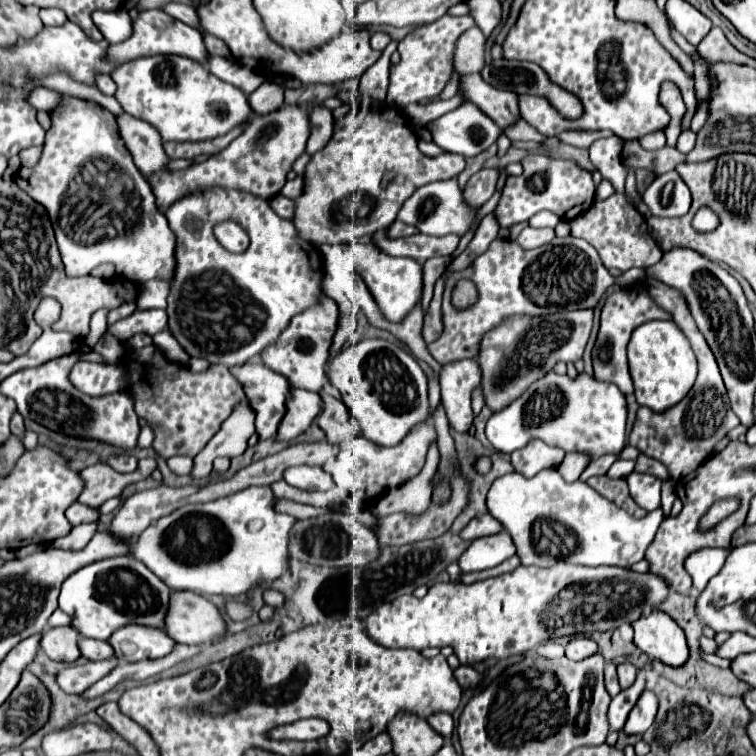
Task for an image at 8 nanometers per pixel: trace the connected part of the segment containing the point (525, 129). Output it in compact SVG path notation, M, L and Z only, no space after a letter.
M521 120L519 124L513 124L509 130L505 130L507 138L511 141L533 141L542 143L546 137L540 134L535 128L531 128L525 120Z

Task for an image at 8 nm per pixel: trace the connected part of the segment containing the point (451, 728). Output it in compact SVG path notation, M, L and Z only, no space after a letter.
M435 714L429 718L429 724L435 732L439 732L443 738L451 738L451 734L455 732L455 722L449 714Z

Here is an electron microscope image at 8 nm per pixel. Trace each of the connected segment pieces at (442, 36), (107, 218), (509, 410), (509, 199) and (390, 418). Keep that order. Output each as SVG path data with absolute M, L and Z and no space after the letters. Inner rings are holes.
M445 14L437 22L417 26L411 34L407 34L399 42L401 60L397 64L391 64L391 68L389 68L387 104L403 110L407 104L437 98L443 92L443 88L447 86L447 82L451 80L451 74L455 72L453 56L455 56L457 40L465 30L469 30L473 26L475 26L475 20L471 16Z
M65 96L61 106L51 112L51 120L53 128L47 132L39 164L35 168L21 168L17 174L17 184L33 200L47 208L55 228L65 272L69 276L85 276L95 266L111 262L117 268L117 274L131 282L143 284L157 278L171 284L177 266L175 234L169 228L167 218L155 204L151 184L133 164L131 152L127 150L119 134L117 118L95 102Z
M553 370L547 372L543 378L533 382L531 388L527 388L519 398L515 398L509 406L503 410L491 414L487 422L487 438L499 452L511 454L513 450L519 450L527 446L531 440L539 438L547 442L549 446L561 448L565 454L569 452L581 452L587 454L589 460L597 460L605 454L621 454L625 448L625 436L627 436L627 400L621 394L621 390L615 384L599 382L597 378L581 372L575 378L569 378L567 374L555 374Z
M529 154L521 164L523 174L507 178L503 196L495 208L501 228L509 228L517 222L527 222L541 210L551 210L563 220L573 220L595 202L595 182L591 180L591 174L581 170L575 162L549 158L547 154Z
M361 340L329 362L331 386L341 392L349 414L361 424L361 434L379 446L397 446L415 426L429 418L427 376L419 362L387 340Z

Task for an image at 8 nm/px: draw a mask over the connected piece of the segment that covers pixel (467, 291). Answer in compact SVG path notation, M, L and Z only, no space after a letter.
M461 280L453 292L453 302L457 308L467 308L471 306L473 302L477 300L477 294L475 294L475 286L473 282L469 280Z

